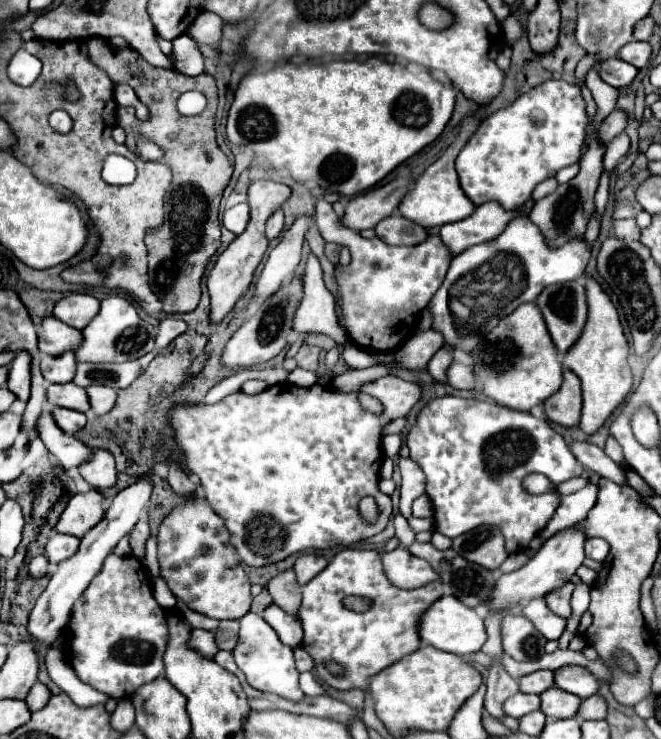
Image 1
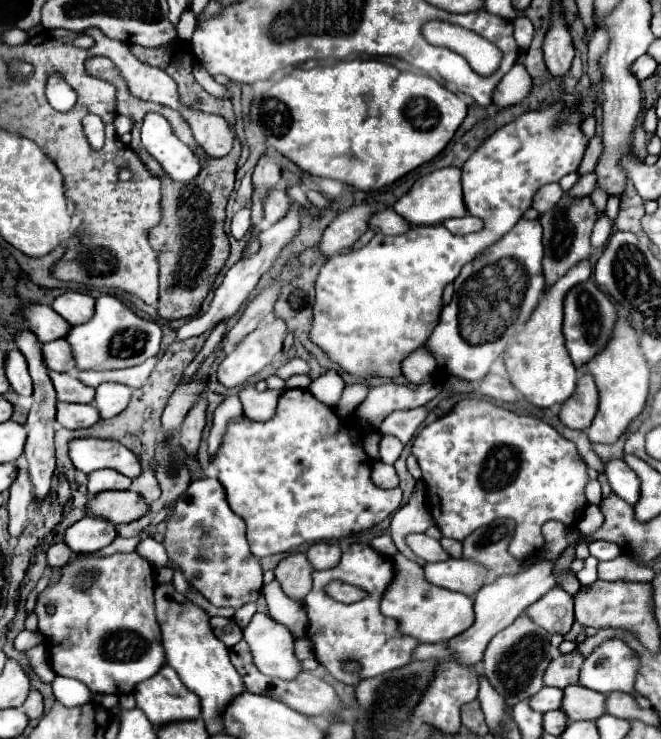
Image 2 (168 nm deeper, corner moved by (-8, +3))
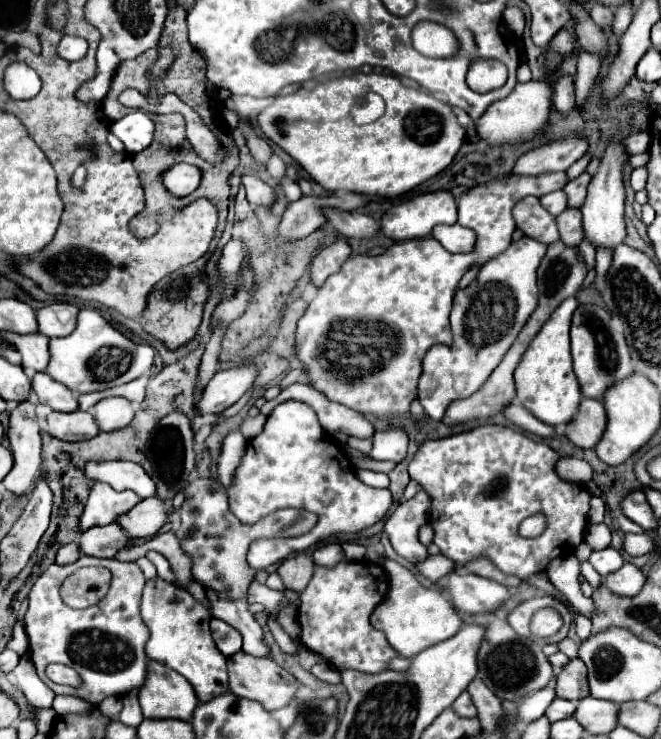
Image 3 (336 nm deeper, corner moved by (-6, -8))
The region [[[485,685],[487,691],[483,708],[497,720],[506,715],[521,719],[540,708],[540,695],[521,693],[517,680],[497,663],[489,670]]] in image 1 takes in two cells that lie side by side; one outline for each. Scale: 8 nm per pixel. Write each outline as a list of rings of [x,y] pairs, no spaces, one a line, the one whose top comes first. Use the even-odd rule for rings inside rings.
[[[495,663],[489,670],[485,685],[487,685],[487,691],[483,708],[485,708],[493,718],[497,720],[503,719],[503,717],[506,717],[503,703],[505,703],[510,696],[520,692],[517,680],[514,680],[513,677],[507,673],[504,666]]]
[[[518,692],[503,703],[503,708],[507,716],[521,719],[524,715],[529,715],[532,711],[539,710],[540,704],[540,695]]]

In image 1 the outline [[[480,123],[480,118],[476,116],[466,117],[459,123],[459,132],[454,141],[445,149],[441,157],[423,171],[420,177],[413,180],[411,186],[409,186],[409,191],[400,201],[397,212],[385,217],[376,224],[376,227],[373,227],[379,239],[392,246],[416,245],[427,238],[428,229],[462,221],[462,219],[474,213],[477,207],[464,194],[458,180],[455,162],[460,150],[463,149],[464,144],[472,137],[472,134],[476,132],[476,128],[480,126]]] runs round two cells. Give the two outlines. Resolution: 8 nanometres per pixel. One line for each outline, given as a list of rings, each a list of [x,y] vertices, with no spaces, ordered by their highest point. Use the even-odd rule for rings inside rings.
[[[476,116],[466,117],[459,123],[459,132],[454,141],[445,149],[441,157],[423,171],[420,177],[413,180],[411,186],[409,186],[409,191],[406,192],[406,195],[399,203],[397,214],[428,230],[448,223],[455,223],[455,221],[462,221],[462,219],[474,213],[477,207],[464,194],[458,180],[455,162],[460,154],[460,150],[463,149],[464,144],[472,137],[472,134],[476,132],[476,128],[480,126],[480,123],[480,118]]]
[[[397,213],[385,217],[373,228],[379,239],[392,246],[416,245],[424,241],[429,234],[424,227]]]

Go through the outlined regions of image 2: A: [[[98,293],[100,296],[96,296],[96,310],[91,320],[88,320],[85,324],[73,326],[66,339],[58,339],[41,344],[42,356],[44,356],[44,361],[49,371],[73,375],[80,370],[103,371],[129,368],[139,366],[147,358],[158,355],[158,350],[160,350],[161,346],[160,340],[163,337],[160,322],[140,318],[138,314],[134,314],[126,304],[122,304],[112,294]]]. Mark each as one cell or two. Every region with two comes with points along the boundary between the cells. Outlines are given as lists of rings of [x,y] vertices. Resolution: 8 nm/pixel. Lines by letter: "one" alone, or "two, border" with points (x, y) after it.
A: two, border (66, 339), (73, 353), (77, 370)

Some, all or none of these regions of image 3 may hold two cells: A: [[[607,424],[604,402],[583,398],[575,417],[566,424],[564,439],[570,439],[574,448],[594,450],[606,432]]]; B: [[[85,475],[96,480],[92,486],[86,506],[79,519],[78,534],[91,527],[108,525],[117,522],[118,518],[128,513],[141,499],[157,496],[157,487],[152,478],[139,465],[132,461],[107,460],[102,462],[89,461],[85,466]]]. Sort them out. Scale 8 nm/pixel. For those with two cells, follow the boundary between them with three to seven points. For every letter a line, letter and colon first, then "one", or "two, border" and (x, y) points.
A: one
B: two, border (96, 482), (105, 482), (116, 490), (126, 488), (133, 490), (141, 498)

